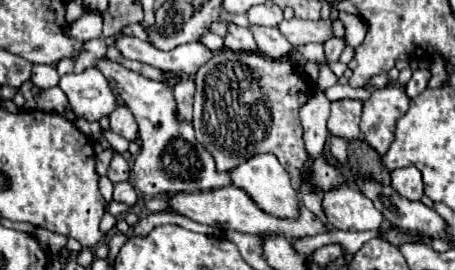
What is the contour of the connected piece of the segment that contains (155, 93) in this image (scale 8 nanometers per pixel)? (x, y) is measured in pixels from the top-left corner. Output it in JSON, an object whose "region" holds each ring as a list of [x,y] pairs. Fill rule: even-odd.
{"region":[[[107,56],[99,58],[95,66],[103,72],[107,82],[117,90],[123,104],[133,112],[139,124],[139,134],[143,138],[143,144],[139,156],[133,162],[135,188],[139,188],[145,196],[159,196],[159,194],[175,194],[175,192],[205,192],[231,184],[229,174],[219,174],[215,170],[213,156],[209,156],[203,144],[197,142],[193,126],[179,122],[175,118],[171,88],[167,88],[163,82],[149,80],[125,68],[123,64],[109,60]]]}

